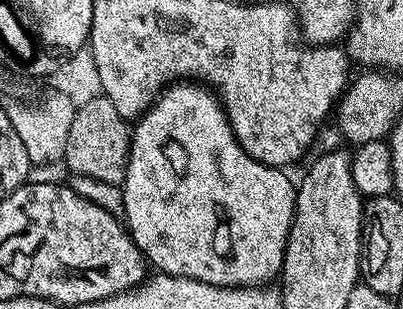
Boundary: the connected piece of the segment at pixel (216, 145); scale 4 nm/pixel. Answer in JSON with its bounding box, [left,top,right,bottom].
[122,83,297,287]

